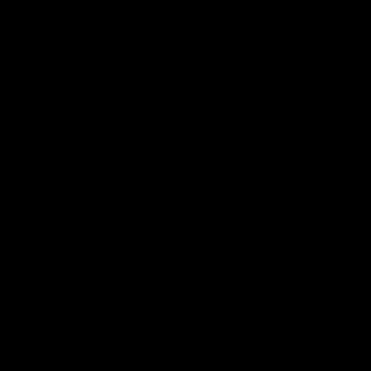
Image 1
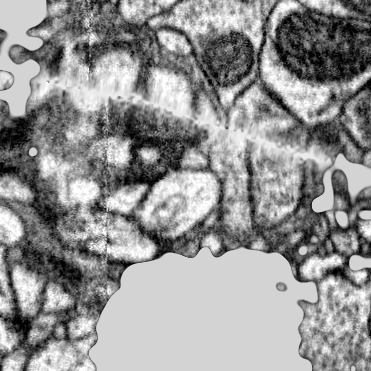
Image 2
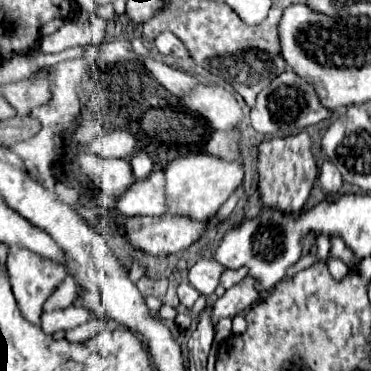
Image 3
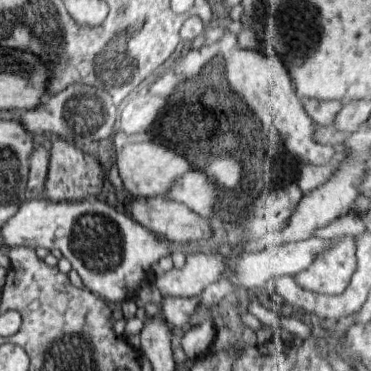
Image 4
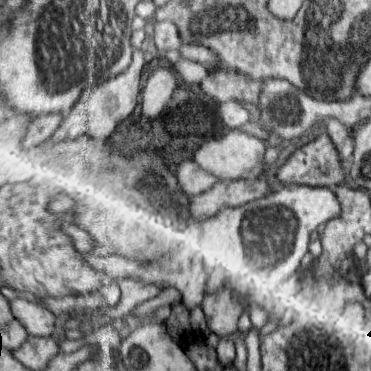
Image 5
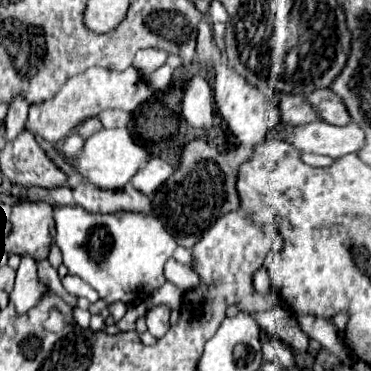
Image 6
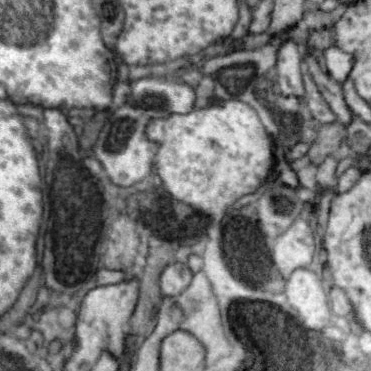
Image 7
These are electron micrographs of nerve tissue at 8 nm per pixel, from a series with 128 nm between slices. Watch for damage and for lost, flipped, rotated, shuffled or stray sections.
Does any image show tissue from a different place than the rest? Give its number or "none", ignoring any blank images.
7

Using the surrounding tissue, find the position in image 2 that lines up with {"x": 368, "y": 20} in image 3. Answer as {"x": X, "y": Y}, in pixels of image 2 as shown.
{"x": 354, "y": 27}

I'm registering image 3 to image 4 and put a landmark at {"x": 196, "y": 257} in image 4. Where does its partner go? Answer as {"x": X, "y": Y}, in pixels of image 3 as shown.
{"x": 175, "y": 254}

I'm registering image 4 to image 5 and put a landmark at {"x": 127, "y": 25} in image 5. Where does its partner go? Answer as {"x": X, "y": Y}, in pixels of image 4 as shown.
{"x": 232, "y": 13}

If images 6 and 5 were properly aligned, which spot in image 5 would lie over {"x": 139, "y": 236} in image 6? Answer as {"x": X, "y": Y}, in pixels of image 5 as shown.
{"x": 225, "y": 226}

